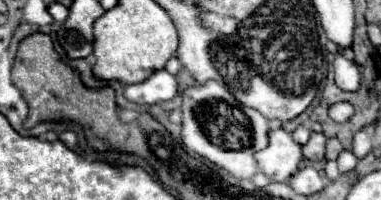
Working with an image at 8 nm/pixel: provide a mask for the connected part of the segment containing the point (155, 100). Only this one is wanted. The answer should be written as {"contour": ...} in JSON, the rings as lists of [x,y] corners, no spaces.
{"contour":[[[159,70],[145,82],[125,86],[123,94],[135,104],[159,104],[171,100],[177,94],[177,80],[167,70]]]}

